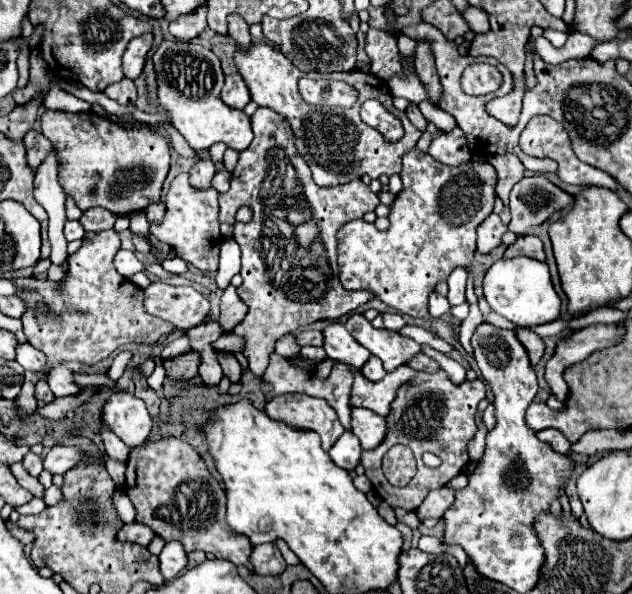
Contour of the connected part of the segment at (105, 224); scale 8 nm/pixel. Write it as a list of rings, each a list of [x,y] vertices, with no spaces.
[[[92,207],[88,211],[84,211],[84,215],[80,217],[80,223],[86,231],[104,231],[104,229],[112,229],[116,221],[116,215],[108,209],[100,209],[100,207]]]

